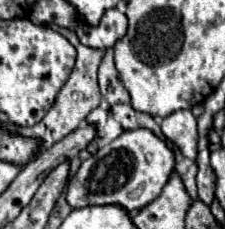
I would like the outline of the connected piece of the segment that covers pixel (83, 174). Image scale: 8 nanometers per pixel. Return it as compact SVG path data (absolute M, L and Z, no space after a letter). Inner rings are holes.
M150 129L124 131L112 143L100 147L96 155L86 159L80 169L68 179L66 201L74 209L106 203L118 203L128 211L142 209L160 195L162 187L174 171L174 165L174 151L164 139L156 137Z

